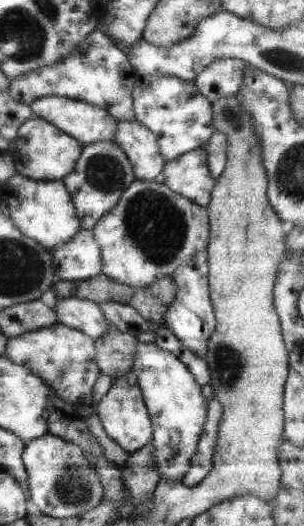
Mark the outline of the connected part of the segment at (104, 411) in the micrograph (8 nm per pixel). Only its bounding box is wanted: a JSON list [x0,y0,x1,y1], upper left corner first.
[96,371,153,454]

